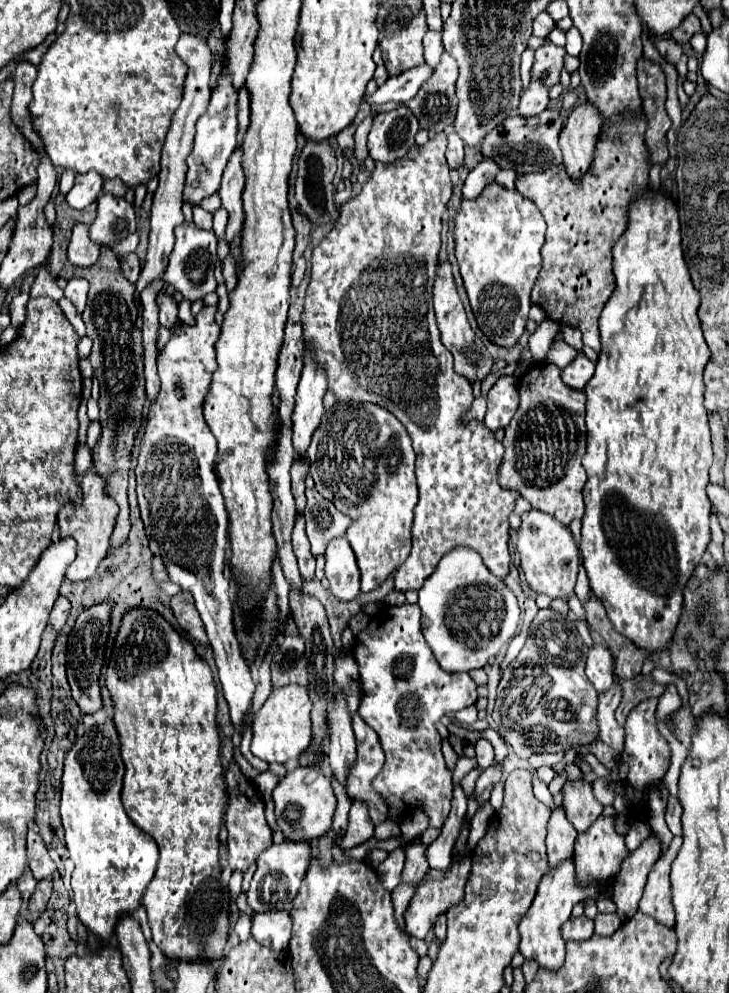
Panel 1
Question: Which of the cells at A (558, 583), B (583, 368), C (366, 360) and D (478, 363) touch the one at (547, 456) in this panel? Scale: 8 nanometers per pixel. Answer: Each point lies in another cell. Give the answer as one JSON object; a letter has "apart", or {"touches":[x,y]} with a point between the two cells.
{"A":{"touches":[551,516]},"B":{"touches":[567,384]},"C":{"touches":[497,474]},"D":"apart"}

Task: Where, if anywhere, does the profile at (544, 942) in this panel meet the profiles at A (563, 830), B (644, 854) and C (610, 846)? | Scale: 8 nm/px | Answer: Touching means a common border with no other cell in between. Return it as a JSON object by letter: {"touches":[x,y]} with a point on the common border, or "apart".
{"A":{"touches":[561,862]},"B":{"touches":[612,889]},"C":{"touches":[585,883]}}

